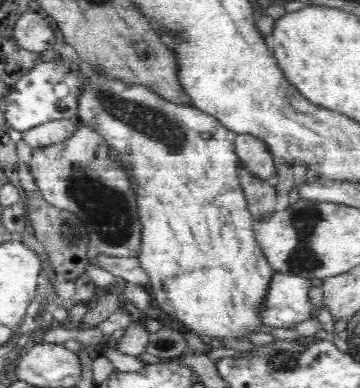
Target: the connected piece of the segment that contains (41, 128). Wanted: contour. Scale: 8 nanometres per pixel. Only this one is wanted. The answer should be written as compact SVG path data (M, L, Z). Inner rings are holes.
M76 118L53 120L38 126L32 126L23 133L25 144L33 151L42 151L49 145L65 141L77 123Z

